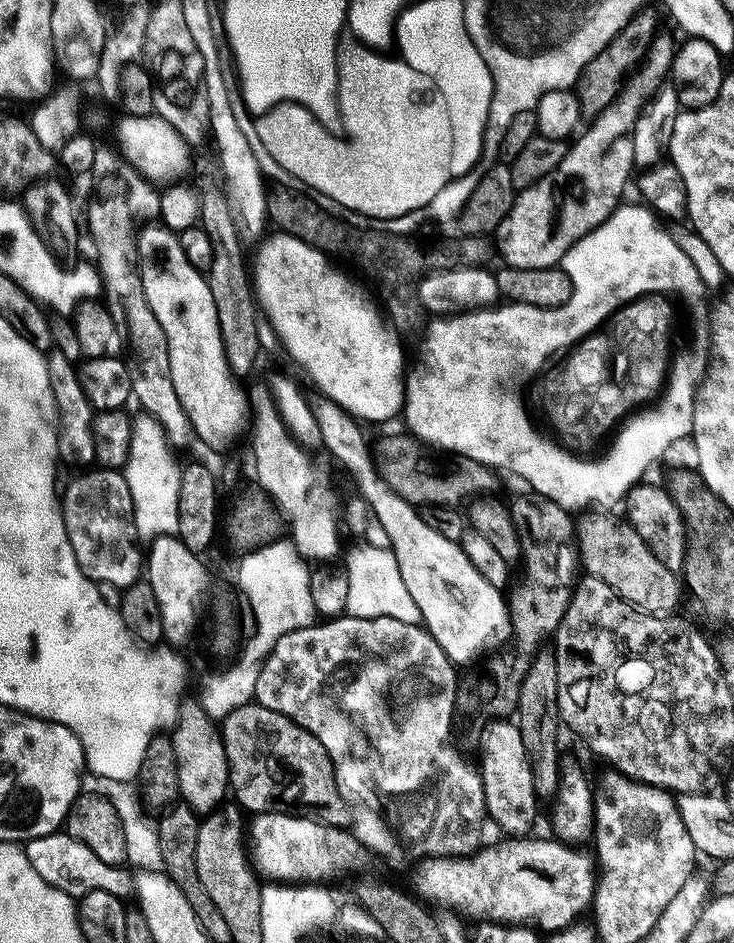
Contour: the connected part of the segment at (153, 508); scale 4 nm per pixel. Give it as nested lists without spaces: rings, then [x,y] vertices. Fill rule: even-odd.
[[[133,415],[132,438],[128,460],[123,466],[126,486],[130,486],[130,496],[134,502],[132,521],[136,524],[136,534],[141,541],[151,542],[157,536],[167,536],[176,532],[180,517],[180,473],[181,465],[176,465],[177,453],[169,444],[162,426],[153,416]]]

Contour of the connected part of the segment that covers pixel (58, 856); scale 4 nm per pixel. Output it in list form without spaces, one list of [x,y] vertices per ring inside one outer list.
[[[67,831],[52,832],[49,836],[39,836],[27,841],[23,850],[26,858],[30,858],[30,866],[34,866],[42,879],[73,898],[94,890],[106,890],[121,898],[128,898],[132,892],[132,876],[127,872],[127,867],[102,862],[102,858],[98,858],[98,854],[90,850],[90,846],[78,842]]]

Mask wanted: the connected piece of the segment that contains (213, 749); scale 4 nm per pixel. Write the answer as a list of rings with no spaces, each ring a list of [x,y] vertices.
[[[191,698],[185,699],[180,705],[180,714],[176,717],[174,727],[170,732],[174,746],[174,758],[178,766],[178,786],[180,787],[179,799],[187,804],[197,814],[207,814],[221,807],[220,799],[230,792],[228,782],[228,759],[224,749],[224,737],[217,721],[208,715],[207,707]]]

